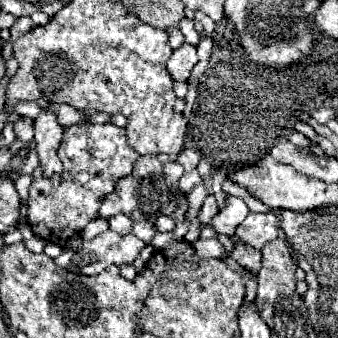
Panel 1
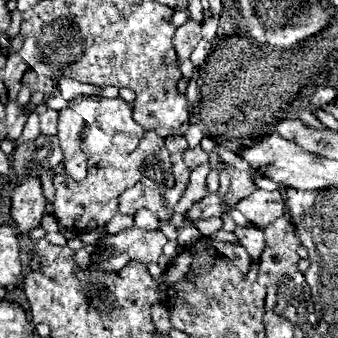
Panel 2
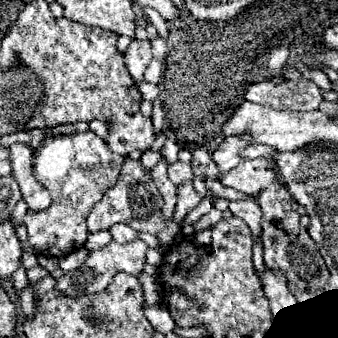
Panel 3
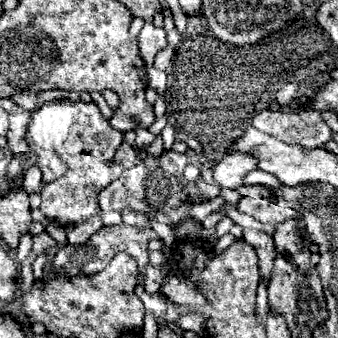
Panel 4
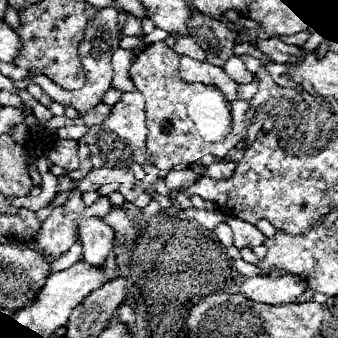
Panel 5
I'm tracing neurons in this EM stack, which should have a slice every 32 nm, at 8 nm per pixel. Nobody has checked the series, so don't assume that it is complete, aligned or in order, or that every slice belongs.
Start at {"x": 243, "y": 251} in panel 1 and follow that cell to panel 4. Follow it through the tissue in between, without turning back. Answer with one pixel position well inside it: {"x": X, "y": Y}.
{"x": 261, "y": 242}

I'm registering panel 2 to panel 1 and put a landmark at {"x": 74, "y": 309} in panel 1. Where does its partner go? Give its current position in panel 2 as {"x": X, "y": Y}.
{"x": 97, "y": 302}

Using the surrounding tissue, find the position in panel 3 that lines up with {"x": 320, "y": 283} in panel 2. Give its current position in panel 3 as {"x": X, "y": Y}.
{"x": 325, "y": 234}

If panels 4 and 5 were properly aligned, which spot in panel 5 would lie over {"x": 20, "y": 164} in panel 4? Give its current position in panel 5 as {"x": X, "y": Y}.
{"x": 210, "y": 48}

